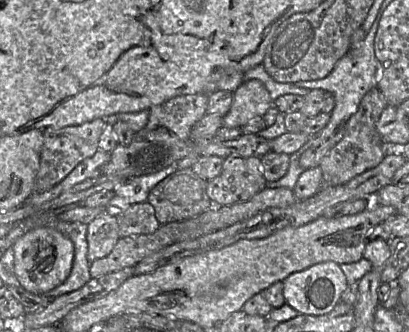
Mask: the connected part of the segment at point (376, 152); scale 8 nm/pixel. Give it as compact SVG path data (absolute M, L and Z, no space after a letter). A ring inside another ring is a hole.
M373 88L361 99L357 111L346 122L346 129L342 139L329 150L320 162L320 169L324 184L328 186L342 185L355 176L379 165L384 154L381 138L376 131L376 123L387 106L382 93Z

